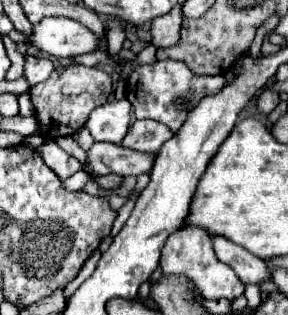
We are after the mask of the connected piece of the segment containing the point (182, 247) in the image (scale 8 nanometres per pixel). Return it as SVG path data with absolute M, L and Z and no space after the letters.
M186 225L184 229L172 233L162 249L162 257L160 257L160 267L164 275L186 275L192 279L196 291L202 293L202 297L206 299L236 299L244 293L244 285L240 285L240 277L236 277L236 273L232 273L230 265L224 265L222 261L218 261L210 237L208 233L204 233L204 229L192 229L190 225Z

